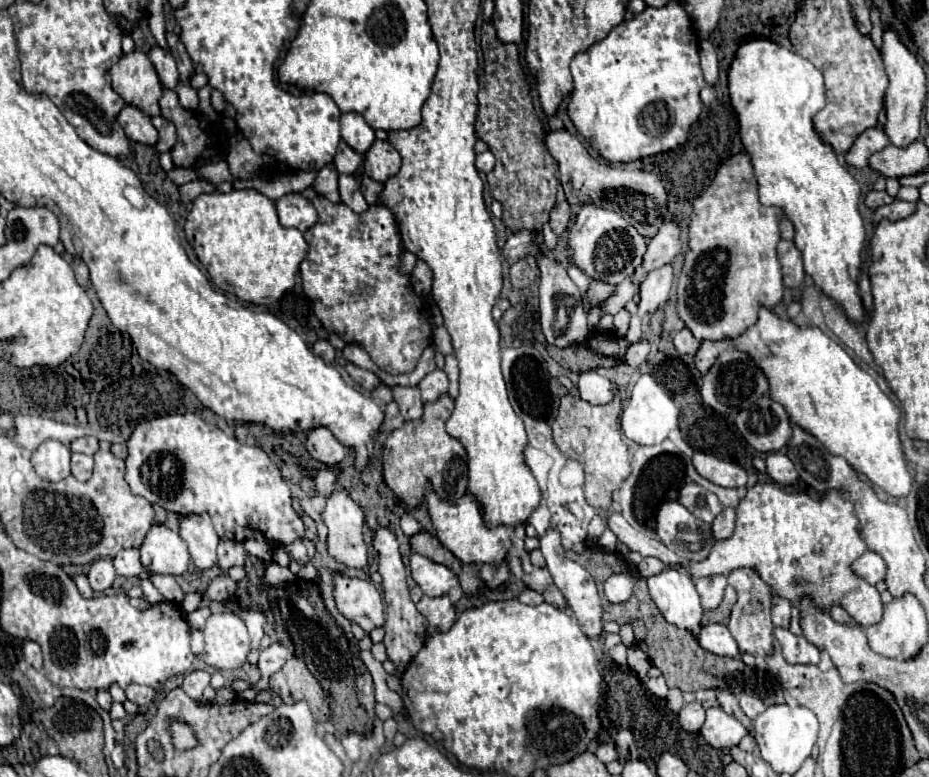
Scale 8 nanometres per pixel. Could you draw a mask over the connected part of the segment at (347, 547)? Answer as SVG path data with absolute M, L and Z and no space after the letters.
M333 492L327 496L327 506L323 510L323 522L329 528L327 548L337 562L349 568L363 568L367 564L367 546L361 530L363 520L363 510L347 492Z

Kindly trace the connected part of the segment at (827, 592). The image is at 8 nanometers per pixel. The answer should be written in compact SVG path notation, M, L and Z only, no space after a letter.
M757 482L737 506L733 536L715 542L709 558L691 564L687 570L693 578L703 578L717 574L727 576L735 568L755 568L757 574L791 604L797 606L801 596L811 596L825 612L833 604L841 604L857 624L867 628L881 620L883 604L877 588L855 576L849 568L851 560L865 552L857 526L859 522L851 502L843 500L841 492L829 492L825 498L813 500L807 494L789 494L777 484Z

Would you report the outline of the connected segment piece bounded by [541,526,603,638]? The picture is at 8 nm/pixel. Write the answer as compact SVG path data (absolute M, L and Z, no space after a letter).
M549 526L545 530L545 534L541 536L541 552L545 556L547 570L551 572L555 586L565 596L565 600L567 600L569 608L573 610L575 618L579 620L583 632L587 636L591 636L591 638L601 636L603 634L603 626L601 626L601 600L599 600L599 594L597 594L597 586L595 586L591 574L585 568L581 568L577 562L573 562L573 560L569 560L565 556L565 550L563 550L563 544L561 544L561 536L559 536L559 530L555 526Z

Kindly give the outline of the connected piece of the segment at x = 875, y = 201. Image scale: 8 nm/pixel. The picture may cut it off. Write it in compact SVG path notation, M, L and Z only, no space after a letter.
M871 190L867 196L865 196L865 204L875 210L879 206L885 206L885 204L893 204L897 198L895 196L889 196L887 192L877 192L877 190Z

